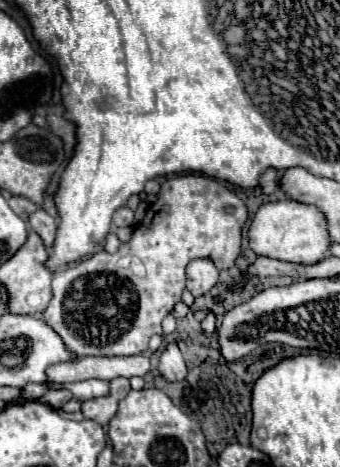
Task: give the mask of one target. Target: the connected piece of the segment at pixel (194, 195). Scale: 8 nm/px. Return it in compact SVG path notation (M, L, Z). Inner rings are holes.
M199 173L169 177L161 183L159 199L149 207L141 225L135 227L133 237L127 243L121 243L115 255L99 251L91 259L55 273L51 285L53 297L43 311L43 319L65 341L65 347L71 353L77 353L77 357L115 357L143 353L151 335L163 333L161 321L165 315L169 315L173 305L181 301L187 263L197 257L211 257L219 269L233 267L241 251L241 227L245 221L245 203L221 181ZM227 205L233 207L233 213L225 211Z

